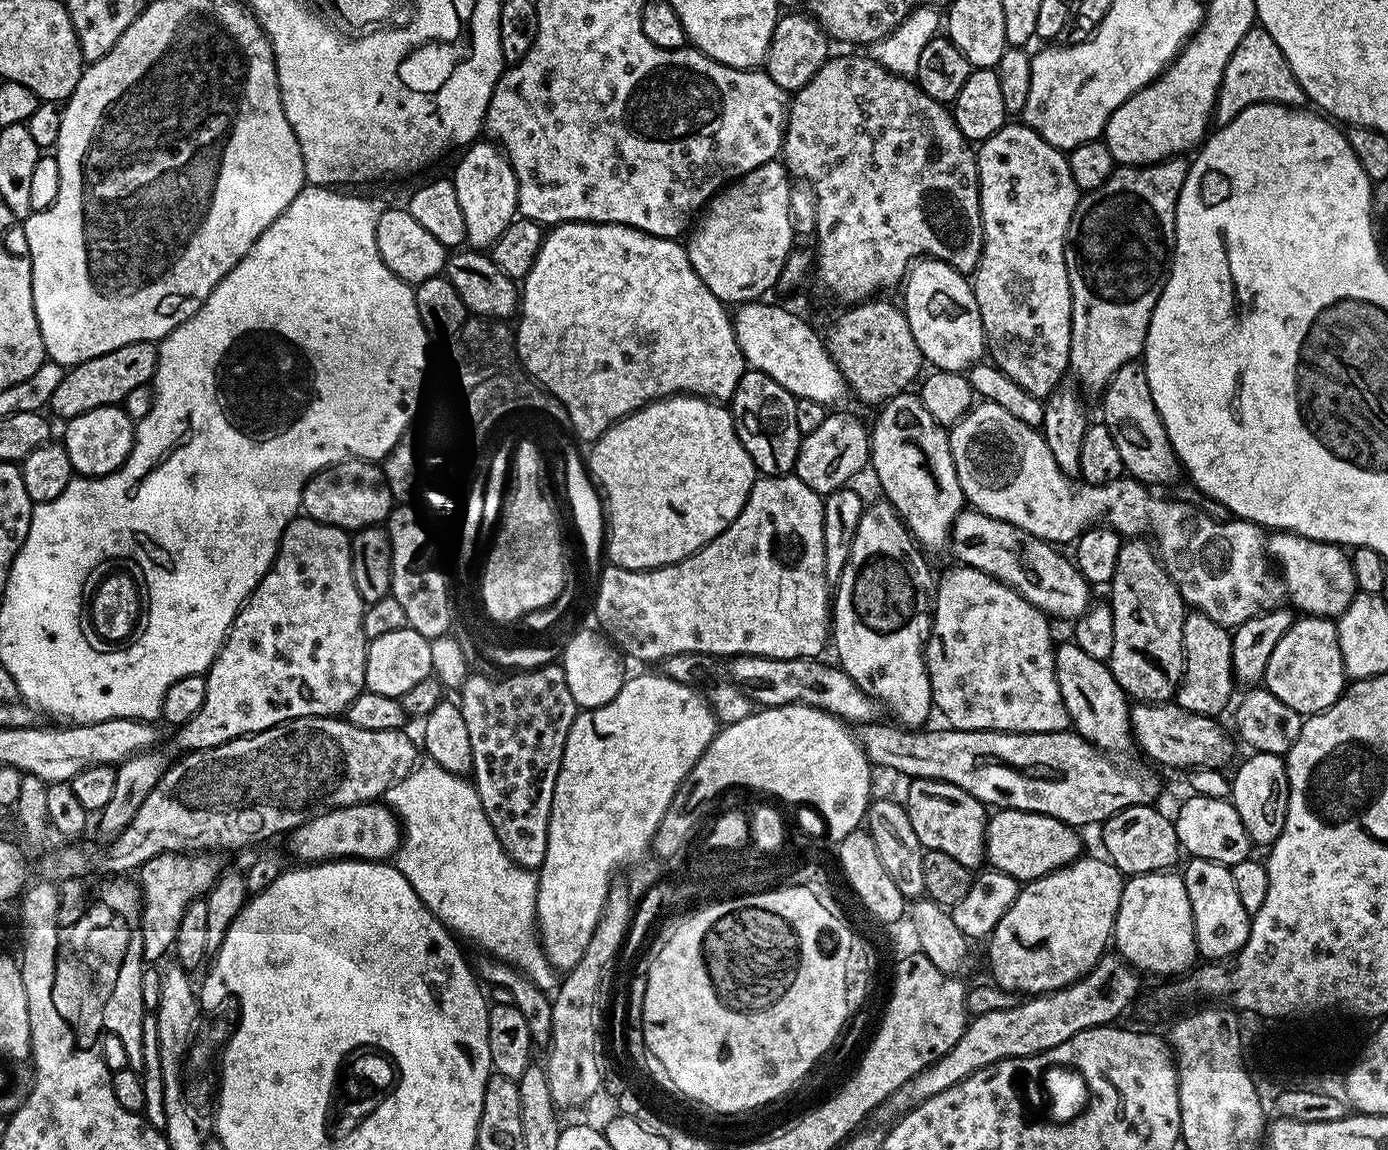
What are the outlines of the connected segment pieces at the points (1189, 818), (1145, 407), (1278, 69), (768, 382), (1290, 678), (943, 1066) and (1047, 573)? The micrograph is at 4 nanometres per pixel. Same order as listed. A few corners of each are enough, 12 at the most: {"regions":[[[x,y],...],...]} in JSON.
{"regions":[[[1195,794],[1174,812],[1189,857],[1233,866],[1252,839],[1231,799]],[[1140,360],[1102,393],[1125,473],[1172,484],[1180,459]],[[1262,27],[1234,50],[1214,120],[1246,106],[1306,97],[1278,42]],[[745,371],[732,421],[761,477],[795,473],[796,397]],[[1293,619],[1262,684],[1304,718],[1346,687],[1336,620]],[[1105,954],[1057,992],[971,1017],[907,1080],[899,1117],[999,1060],[1037,1056],[1131,1006],[1137,969]],[[975,510],[950,552],[1075,622],[1090,585],[1059,547]]]}

